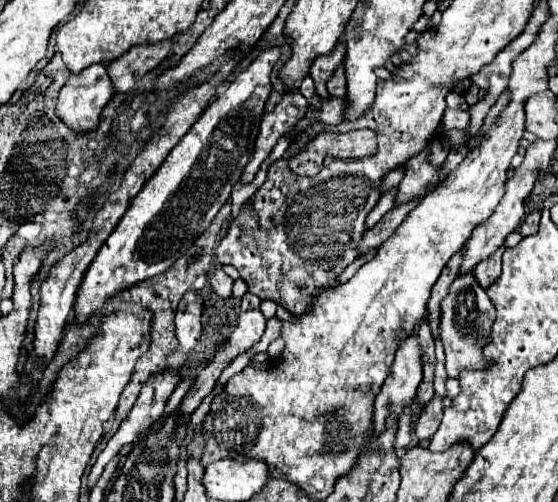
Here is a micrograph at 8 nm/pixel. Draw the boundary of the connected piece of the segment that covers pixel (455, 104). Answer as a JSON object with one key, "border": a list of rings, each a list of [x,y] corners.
{"border":[[[452,91],[447,95],[447,107],[452,109],[466,110],[469,106],[462,94]]]}

